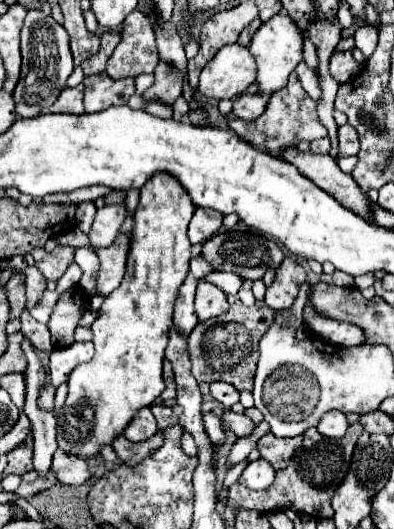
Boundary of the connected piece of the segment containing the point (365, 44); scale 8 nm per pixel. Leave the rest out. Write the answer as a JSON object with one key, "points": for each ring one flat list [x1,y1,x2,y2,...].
{"points":[[363,25,355,31,355,47,359,47,365,57,369,57,373,53,375,45,377,45,377,27]]}

